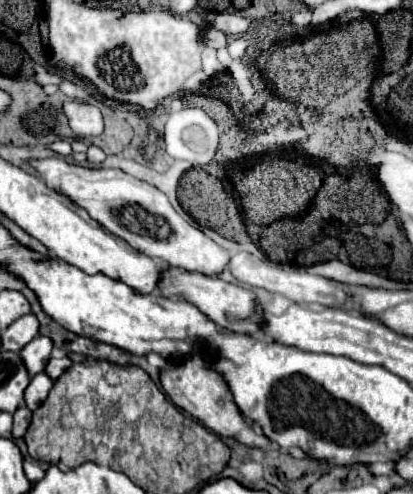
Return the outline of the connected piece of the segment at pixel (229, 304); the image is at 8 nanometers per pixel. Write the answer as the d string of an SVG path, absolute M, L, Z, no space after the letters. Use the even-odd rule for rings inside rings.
M167 267L161 271L159 283L157 283L161 295L165 297L179 297L189 301L191 305L195 305L201 313L205 313L213 323L227 327L235 333L245 333L245 335L255 335L263 331L263 307L257 301L255 293L249 289L243 289L239 285L233 283L225 283L219 277L209 277L197 271L185 271L185 269L177 269L177 267Z

